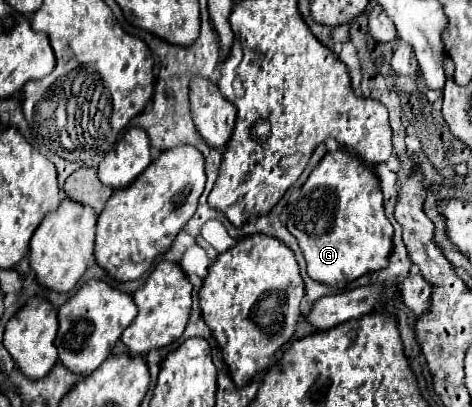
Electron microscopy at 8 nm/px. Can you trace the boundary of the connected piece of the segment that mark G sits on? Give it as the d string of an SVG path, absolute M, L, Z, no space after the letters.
M345 151L327 153L313 169L301 187L299 197L287 205L287 229L297 237L299 247L303 249L309 277L333 289L345 289L357 277L387 267L387 259L393 249L393 225L383 211L379 177L367 163L363 163L363 159L359 161Z

